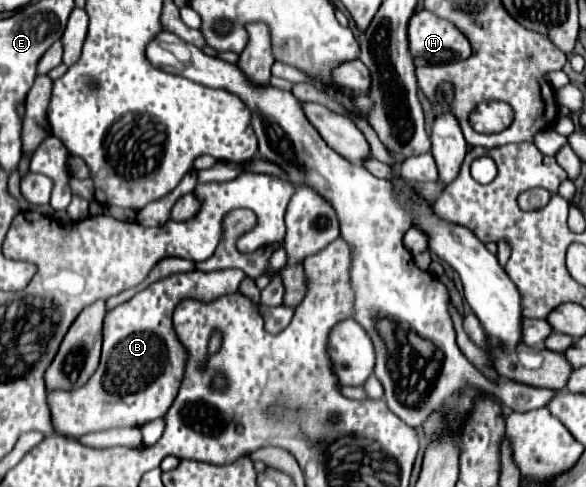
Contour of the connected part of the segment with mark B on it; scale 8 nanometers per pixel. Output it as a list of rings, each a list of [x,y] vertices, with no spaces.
[[[217,270],[173,274],[135,294],[129,302],[107,312],[103,322],[103,354],[101,364],[91,380],[77,390],[49,392],[47,404],[51,410],[53,428],[63,436],[83,436],[89,432],[143,426],[163,418],[175,400],[185,372],[187,352],[173,330],[173,310],[183,300],[211,302],[237,292],[243,270]]]

